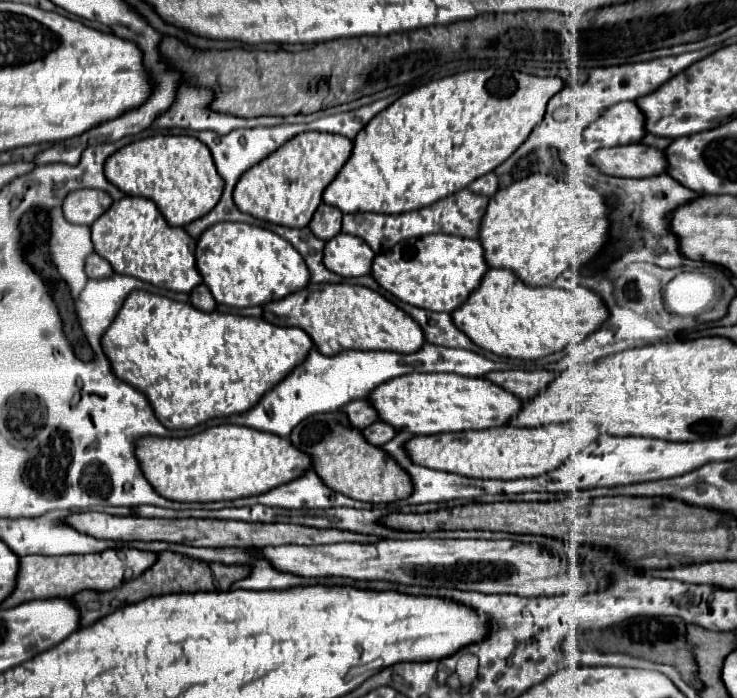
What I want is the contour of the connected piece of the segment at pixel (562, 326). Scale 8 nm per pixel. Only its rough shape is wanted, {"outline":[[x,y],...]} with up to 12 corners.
{"outline":[[489,269],[451,313],[481,349],[539,359],[601,327],[585,287]]}

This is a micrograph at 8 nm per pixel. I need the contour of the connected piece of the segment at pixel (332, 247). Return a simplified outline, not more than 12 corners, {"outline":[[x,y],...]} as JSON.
{"outline":[[339,233],[323,263],[341,277],[371,271],[375,253],[363,239]]}

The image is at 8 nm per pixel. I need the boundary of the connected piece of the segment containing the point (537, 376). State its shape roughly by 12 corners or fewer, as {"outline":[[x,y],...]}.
{"outline":[[491,371],[483,377],[527,401],[551,371]]}

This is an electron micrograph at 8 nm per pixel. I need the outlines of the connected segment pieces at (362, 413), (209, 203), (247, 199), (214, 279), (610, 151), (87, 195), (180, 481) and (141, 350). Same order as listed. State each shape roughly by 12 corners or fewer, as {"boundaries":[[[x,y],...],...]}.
{"boundaries":[[[365,399],[351,401],[341,411],[353,427],[365,429],[379,421]],[[133,141],[109,183],[151,199],[169,225],[207,215],[223,193],[205,143]],[[299,133],[239,177],[257,219],[307,227],[353,141]],[[215,223],[195,265],[217,303],[265,305],[309,283],[283,237]],[[641,143],[599,149],[589,163],[611,177],[653,177],[663,151]],[[99,189],[71,191],[63,201],[69,223],[91,225],[113,199]],[[241,425],[139,437],[159,495],[183,503],[271,491],[309,455]],[[131,291],[101,347],[167,429],[245,413],[299,327]]]}

